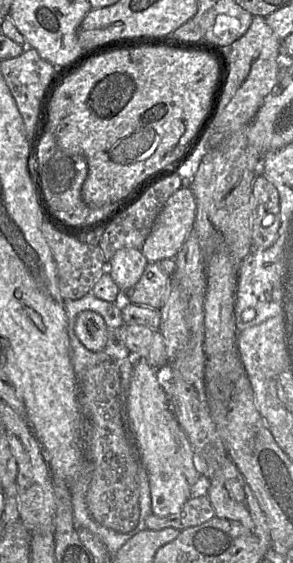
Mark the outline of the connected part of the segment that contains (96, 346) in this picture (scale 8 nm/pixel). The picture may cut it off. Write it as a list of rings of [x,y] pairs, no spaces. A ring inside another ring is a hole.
[[[85,310],[79,313],[74,324],[74,333],[89,350],[97,352],[104,349],[108,331],[103,318],[96,312]]]

